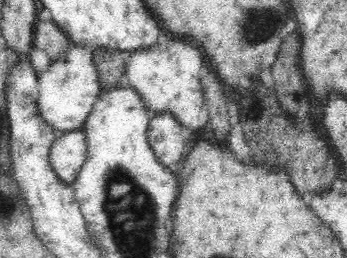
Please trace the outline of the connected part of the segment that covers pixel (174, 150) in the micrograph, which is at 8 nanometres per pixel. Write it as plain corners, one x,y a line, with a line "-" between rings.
167,112
150,117
148,141
158,161
176,172
181,168
185,152
186,132
174,115

